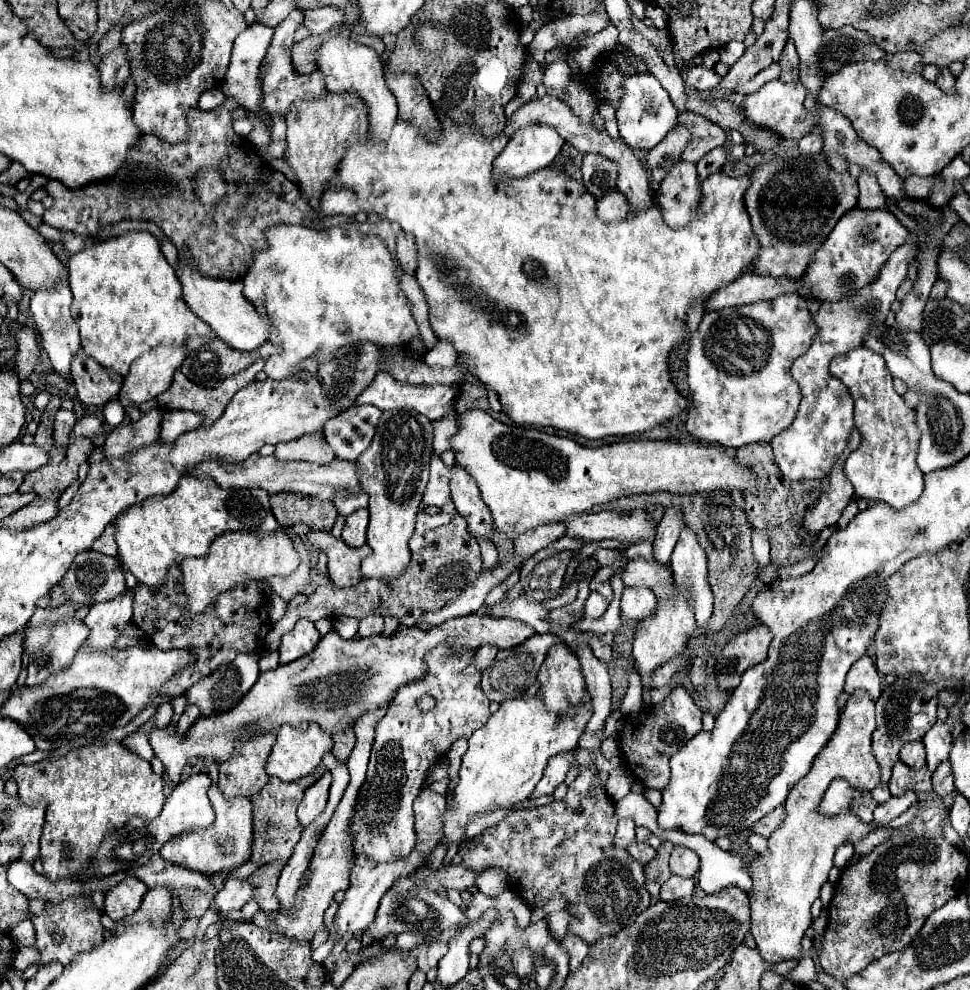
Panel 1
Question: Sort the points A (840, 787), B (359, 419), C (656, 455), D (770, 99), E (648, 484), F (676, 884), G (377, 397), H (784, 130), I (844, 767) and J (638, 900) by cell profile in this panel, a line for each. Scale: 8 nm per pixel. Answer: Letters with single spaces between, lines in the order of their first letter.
A
B
C E
D H
F
G
I
J

